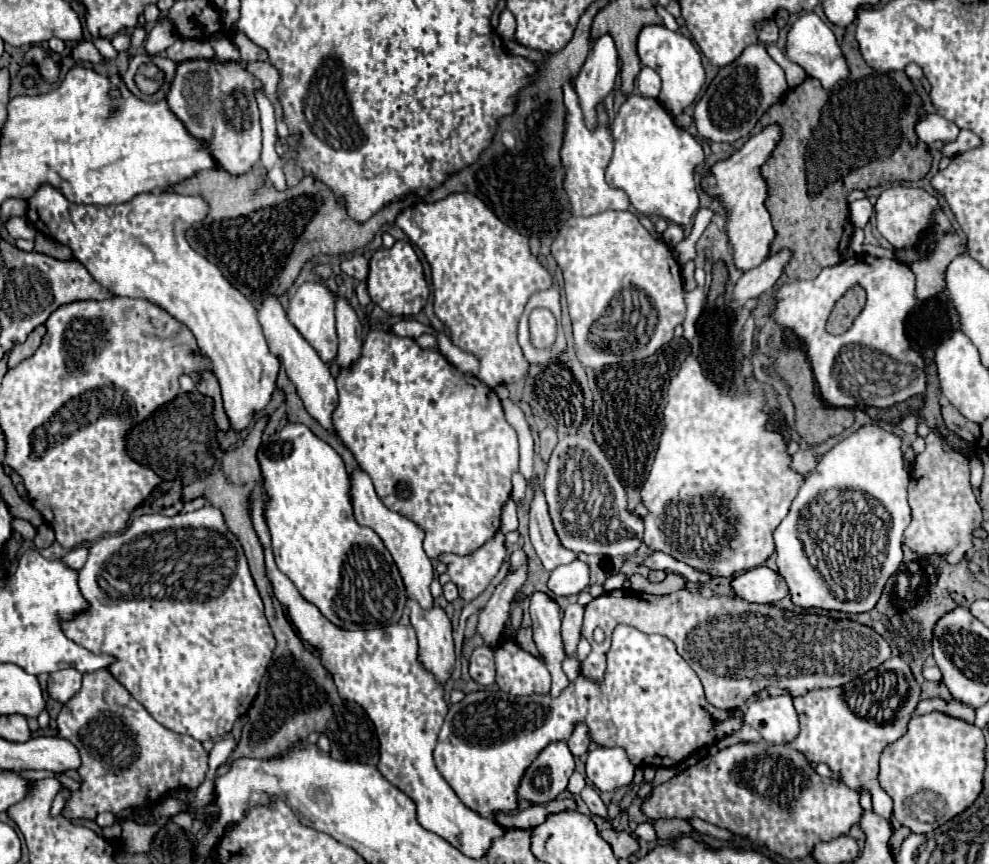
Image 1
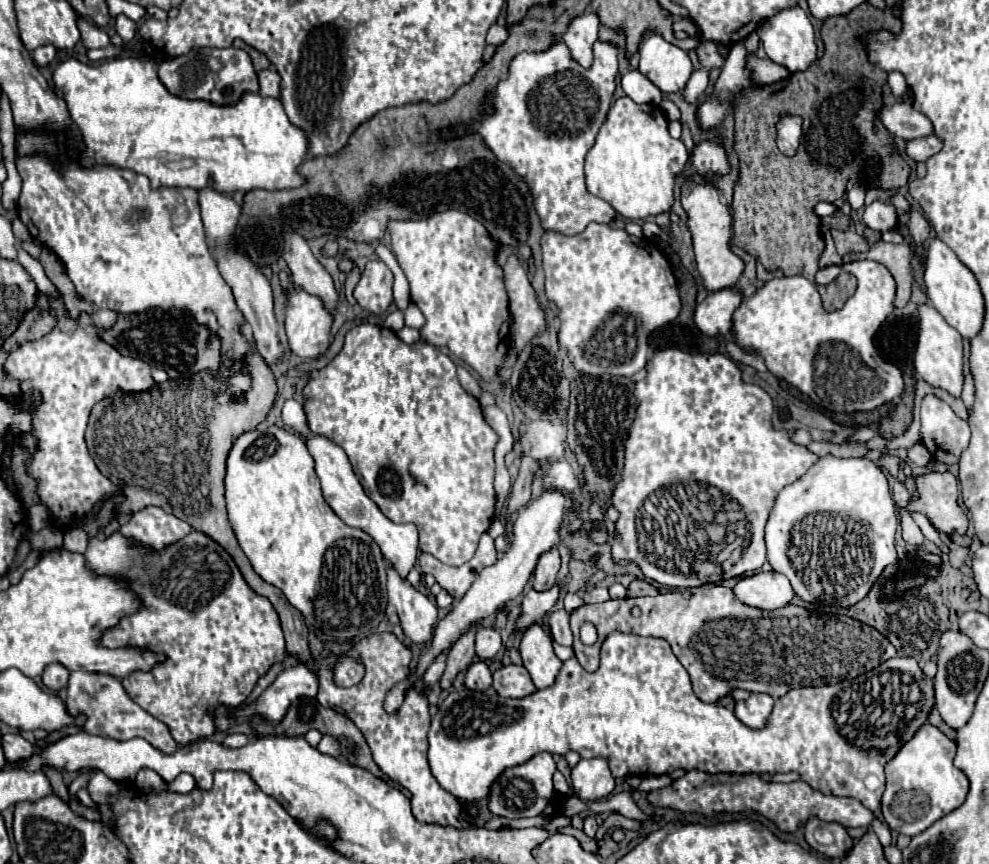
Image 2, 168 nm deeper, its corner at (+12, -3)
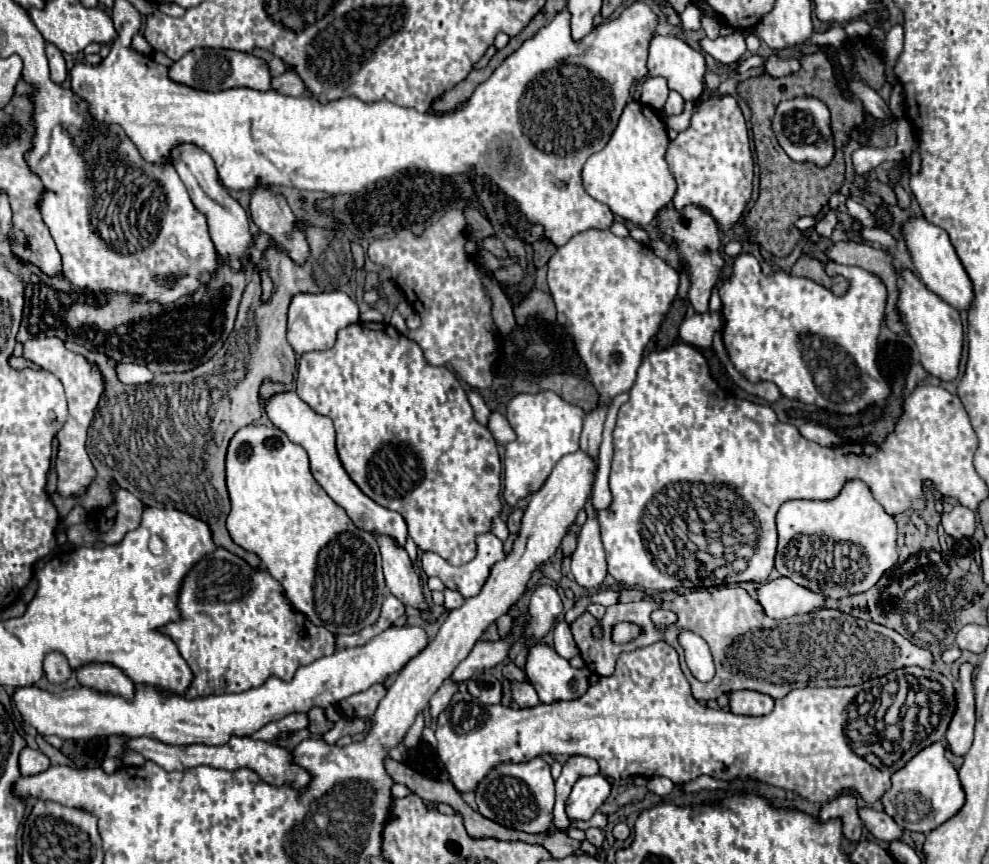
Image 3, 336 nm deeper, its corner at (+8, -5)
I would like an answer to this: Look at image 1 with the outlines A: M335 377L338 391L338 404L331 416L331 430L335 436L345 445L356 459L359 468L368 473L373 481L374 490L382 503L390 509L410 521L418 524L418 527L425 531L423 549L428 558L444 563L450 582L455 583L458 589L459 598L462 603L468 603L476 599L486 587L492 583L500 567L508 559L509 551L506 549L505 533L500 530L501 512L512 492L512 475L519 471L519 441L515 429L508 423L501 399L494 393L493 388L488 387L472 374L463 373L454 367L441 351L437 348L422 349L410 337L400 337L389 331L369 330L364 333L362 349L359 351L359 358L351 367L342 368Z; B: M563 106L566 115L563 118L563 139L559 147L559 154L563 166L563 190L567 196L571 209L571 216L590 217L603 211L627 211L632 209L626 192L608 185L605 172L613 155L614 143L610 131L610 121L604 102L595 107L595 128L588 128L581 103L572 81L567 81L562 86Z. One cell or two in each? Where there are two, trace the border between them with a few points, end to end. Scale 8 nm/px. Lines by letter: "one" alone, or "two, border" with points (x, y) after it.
A: two, border (498, 531), (471, 554), (458, 555), (442, 552), (436, 560)
B: one

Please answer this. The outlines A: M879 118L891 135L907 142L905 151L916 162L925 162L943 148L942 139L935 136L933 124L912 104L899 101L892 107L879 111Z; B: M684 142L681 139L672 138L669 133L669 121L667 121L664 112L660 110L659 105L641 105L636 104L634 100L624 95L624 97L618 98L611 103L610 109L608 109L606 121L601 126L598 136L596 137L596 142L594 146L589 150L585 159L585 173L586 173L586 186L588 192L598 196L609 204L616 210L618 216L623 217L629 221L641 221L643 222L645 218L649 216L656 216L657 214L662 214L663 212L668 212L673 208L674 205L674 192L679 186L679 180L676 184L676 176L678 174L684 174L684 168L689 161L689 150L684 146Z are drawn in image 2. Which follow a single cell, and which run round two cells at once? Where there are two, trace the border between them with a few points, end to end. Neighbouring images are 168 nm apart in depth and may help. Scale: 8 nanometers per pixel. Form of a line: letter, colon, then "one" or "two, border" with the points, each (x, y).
A: two, border (934, 134), (917, 137), (907, 143)
B: one

